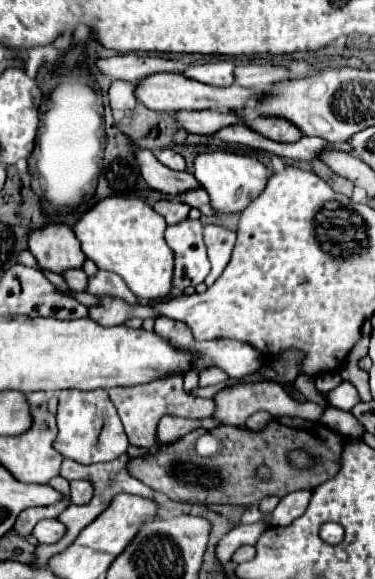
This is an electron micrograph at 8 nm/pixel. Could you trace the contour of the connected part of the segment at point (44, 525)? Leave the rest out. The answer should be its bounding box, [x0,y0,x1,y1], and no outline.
[33,519,65,543]

